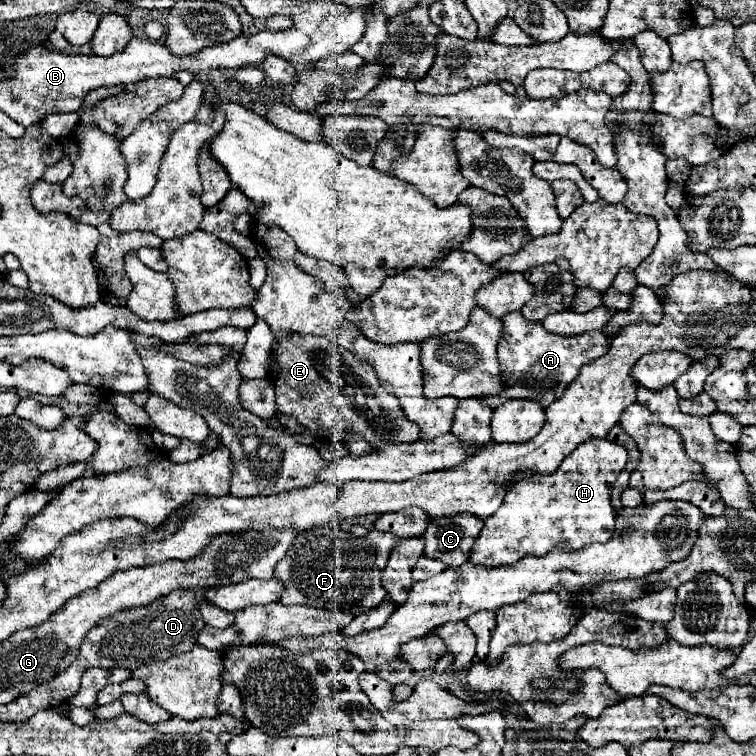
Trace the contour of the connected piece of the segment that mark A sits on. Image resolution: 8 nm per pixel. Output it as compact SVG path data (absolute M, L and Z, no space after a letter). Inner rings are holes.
M509 312L503 316L503 336L499 340L499 362L503 380L507 384L501 396L507 398L531 398L539 400L545 408L555 398L559 398L567 384L575 380L579 368L599 356L603 356L609 348L609 338L599 332L583 332L577 336L555 336L547 332L539 322L527 322L525 316L517 312Z

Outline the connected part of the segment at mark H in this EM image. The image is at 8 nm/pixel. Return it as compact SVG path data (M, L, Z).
M589 438L553 474L533 474L511 484L501 508L485 520L469 560L473 564L499 566L525 554L545 556L555 546L567 544L569 550L575 550L611 540L617 518L611 506L611 490L625 464L627 448L607 438Z

